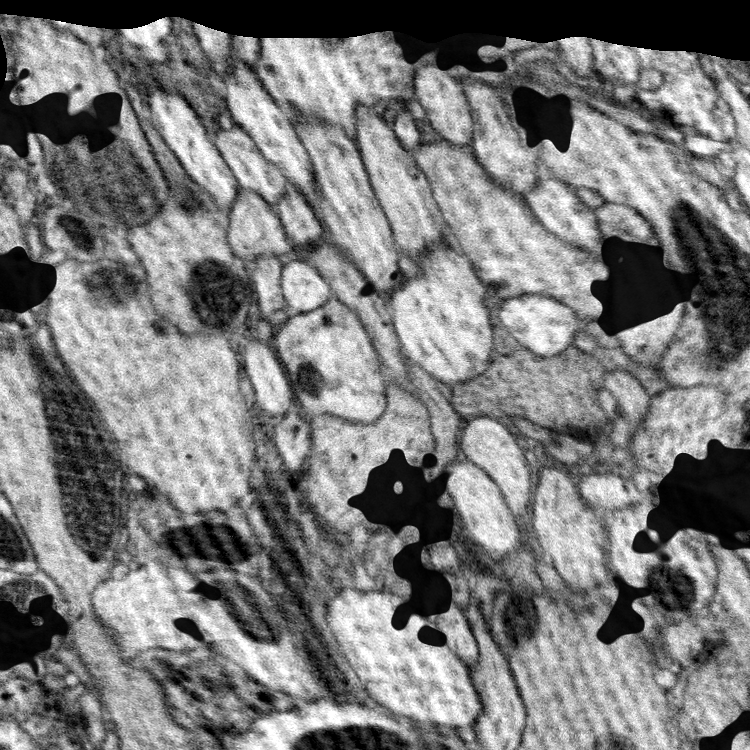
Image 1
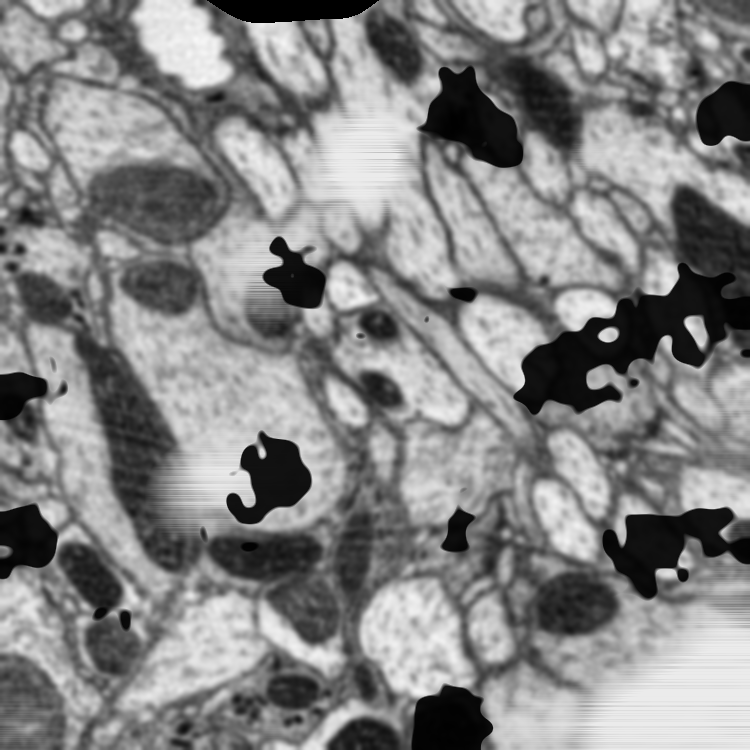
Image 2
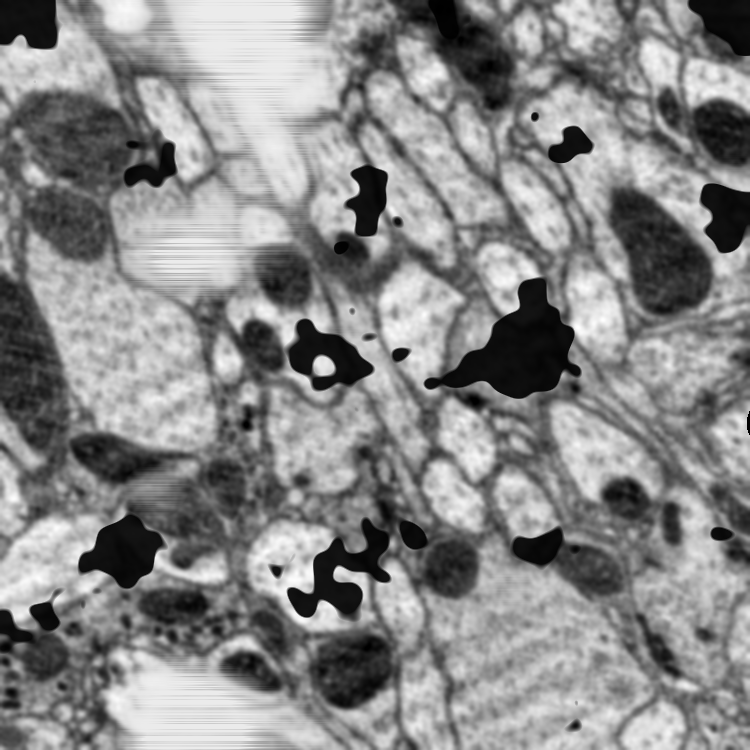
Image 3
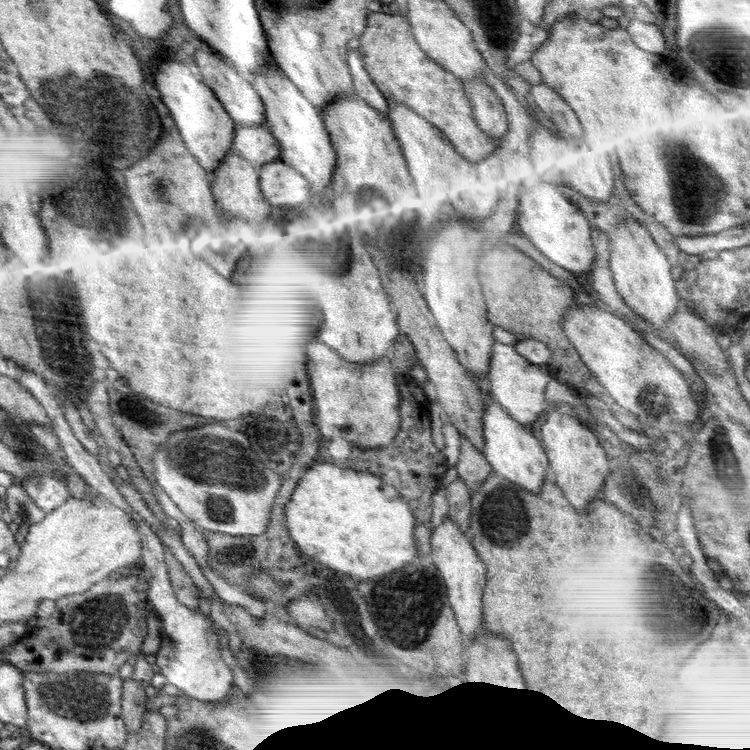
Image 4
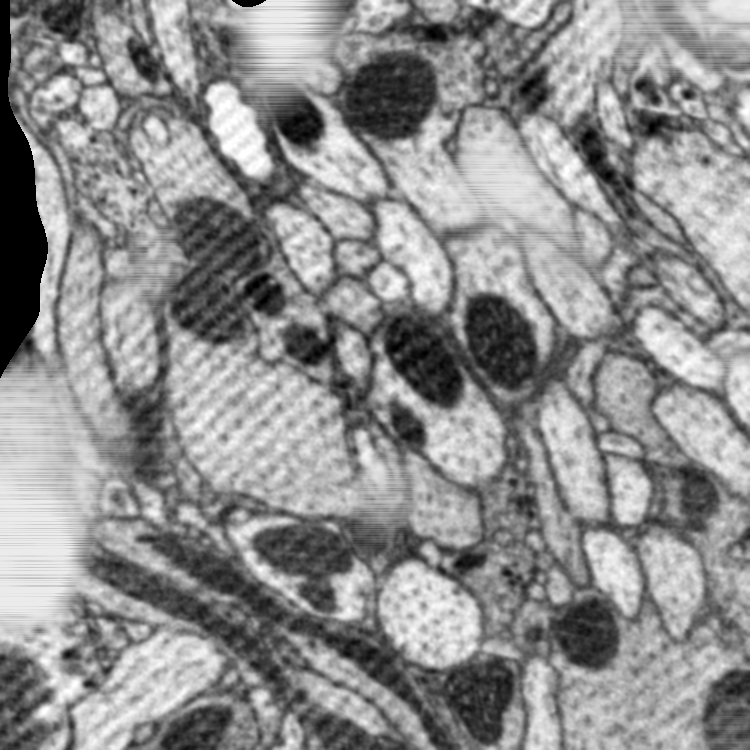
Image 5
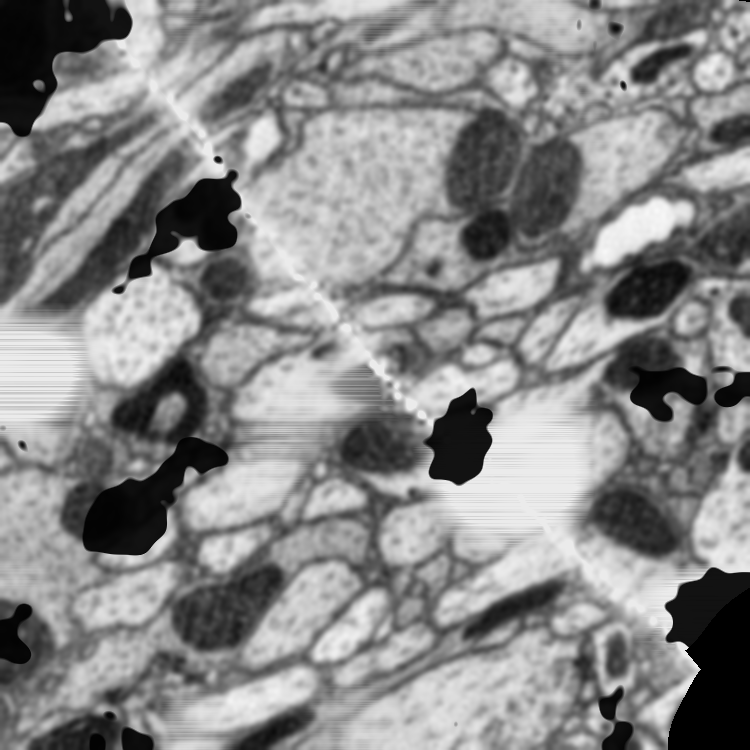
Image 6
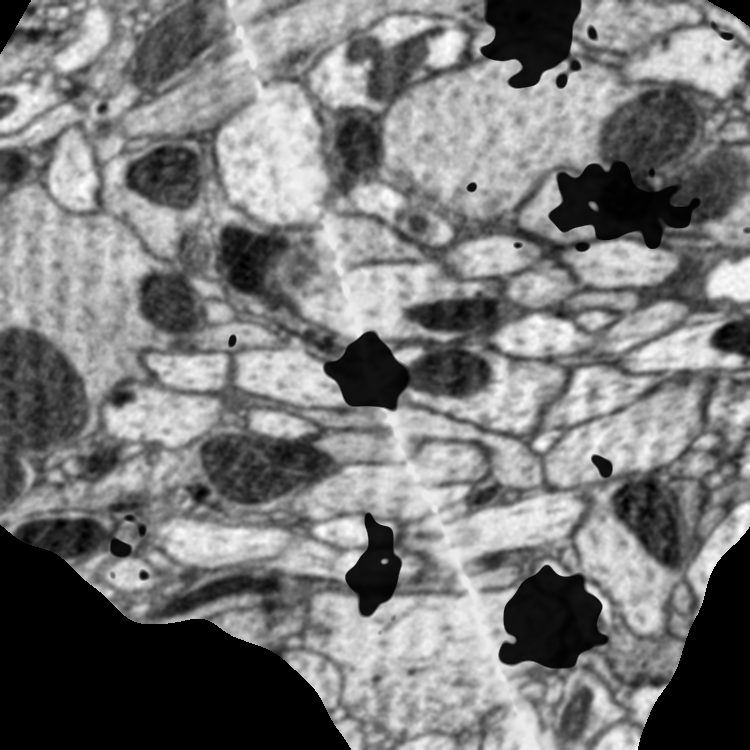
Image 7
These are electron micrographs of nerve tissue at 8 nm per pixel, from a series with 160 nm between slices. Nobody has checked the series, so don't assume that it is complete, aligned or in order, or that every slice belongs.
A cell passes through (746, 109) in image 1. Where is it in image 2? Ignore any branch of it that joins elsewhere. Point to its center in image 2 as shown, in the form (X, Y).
(704, 38)

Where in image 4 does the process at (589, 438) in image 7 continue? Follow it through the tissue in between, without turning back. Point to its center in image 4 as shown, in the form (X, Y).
(403, 73)

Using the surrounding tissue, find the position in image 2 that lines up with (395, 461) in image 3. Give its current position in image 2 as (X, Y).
(520, 495)

